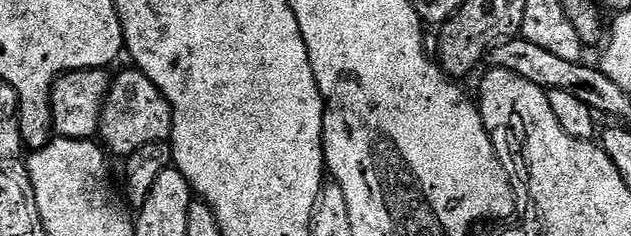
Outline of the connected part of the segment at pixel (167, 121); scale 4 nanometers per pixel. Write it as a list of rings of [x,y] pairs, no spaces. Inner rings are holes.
[[[128,70],[113,75],[113,83],[103,105],[99,132],[100,142],[114,156],[120,157],[127,157],[148,143],[164,143],[173,137],[173,110],[163,93],[159,93],[156,85],[142,71]]]

